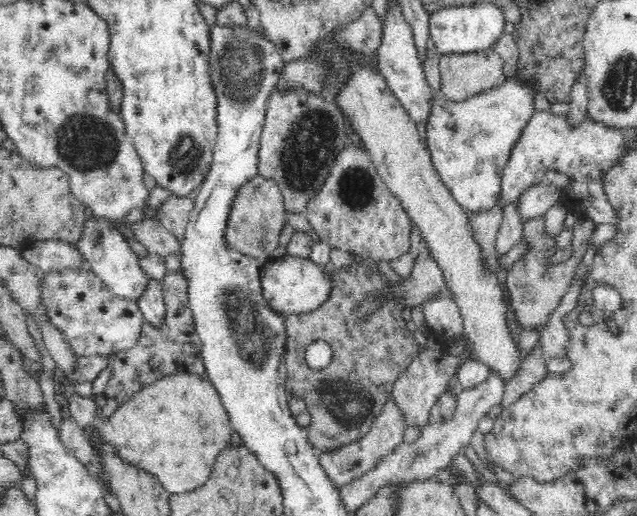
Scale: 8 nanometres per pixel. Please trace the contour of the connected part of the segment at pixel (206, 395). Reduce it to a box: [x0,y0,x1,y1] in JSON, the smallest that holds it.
[96,371,233,494]

